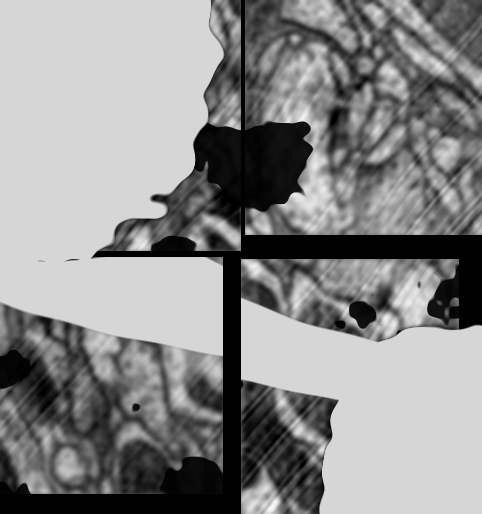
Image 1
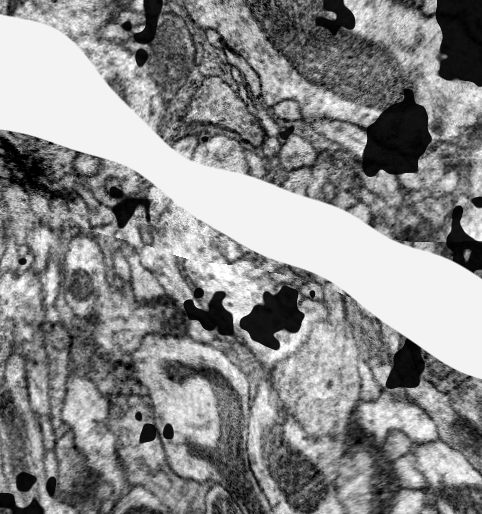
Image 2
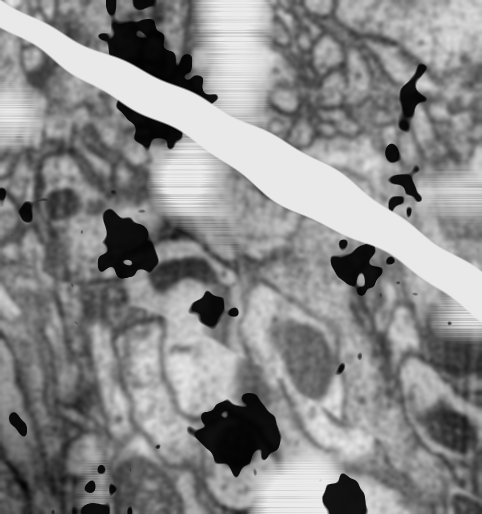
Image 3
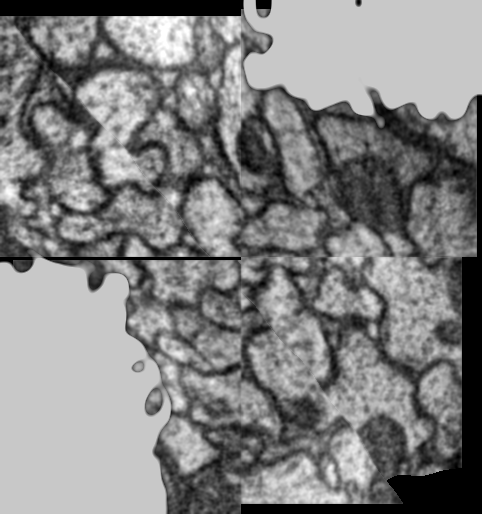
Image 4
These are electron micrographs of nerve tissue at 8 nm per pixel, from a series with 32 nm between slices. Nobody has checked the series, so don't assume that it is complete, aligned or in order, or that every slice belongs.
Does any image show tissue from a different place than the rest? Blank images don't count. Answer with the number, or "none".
4

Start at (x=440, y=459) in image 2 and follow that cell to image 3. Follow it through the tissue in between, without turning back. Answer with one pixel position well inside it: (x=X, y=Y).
(x=458, y=428)

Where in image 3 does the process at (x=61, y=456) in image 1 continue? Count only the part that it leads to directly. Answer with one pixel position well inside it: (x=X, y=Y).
(x=87, y=455)

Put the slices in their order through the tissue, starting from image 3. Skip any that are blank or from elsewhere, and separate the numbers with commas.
3, 2, 1

